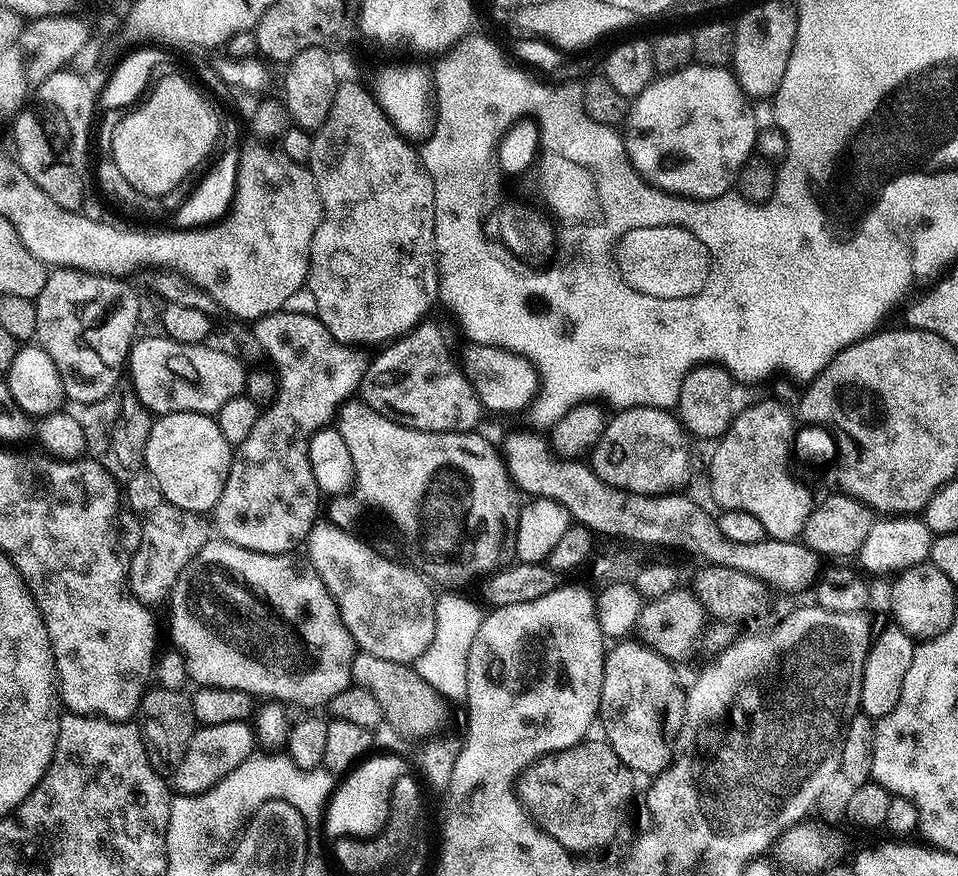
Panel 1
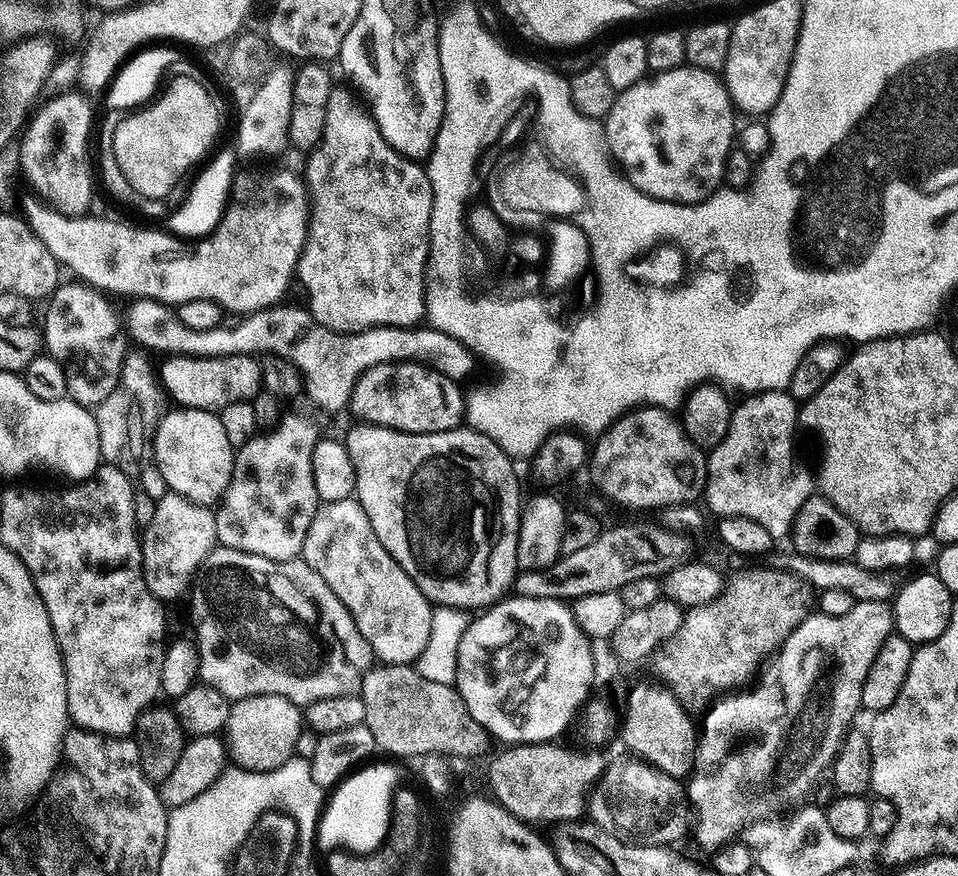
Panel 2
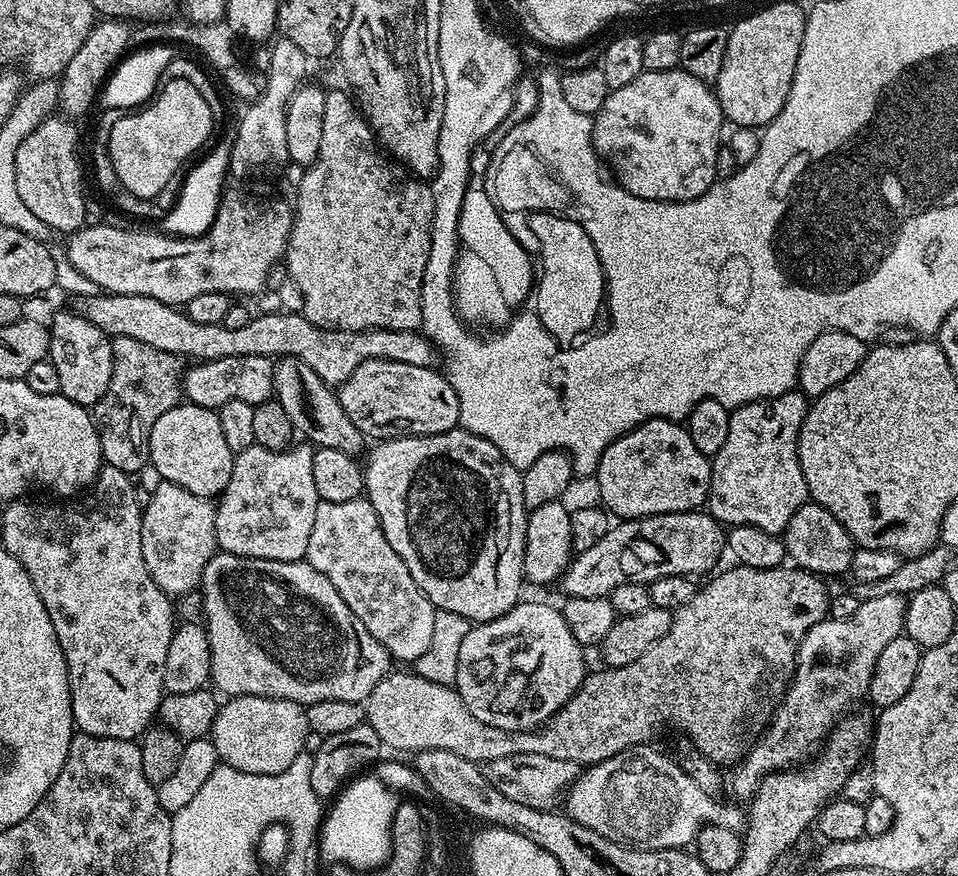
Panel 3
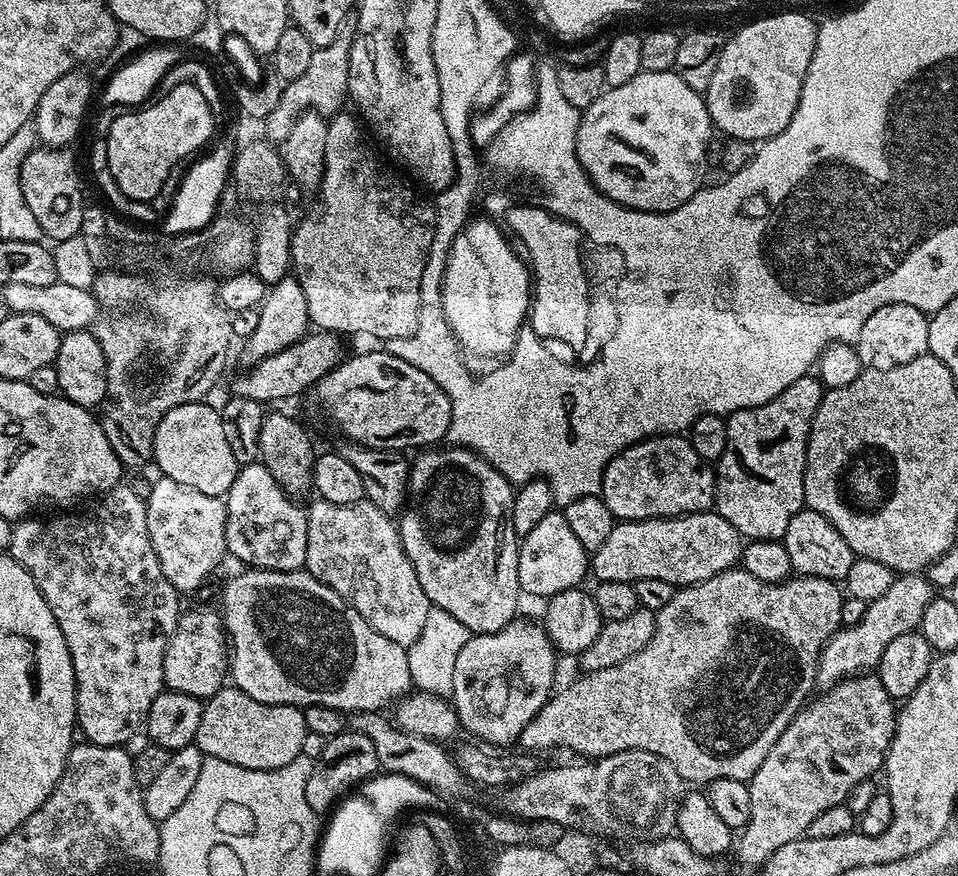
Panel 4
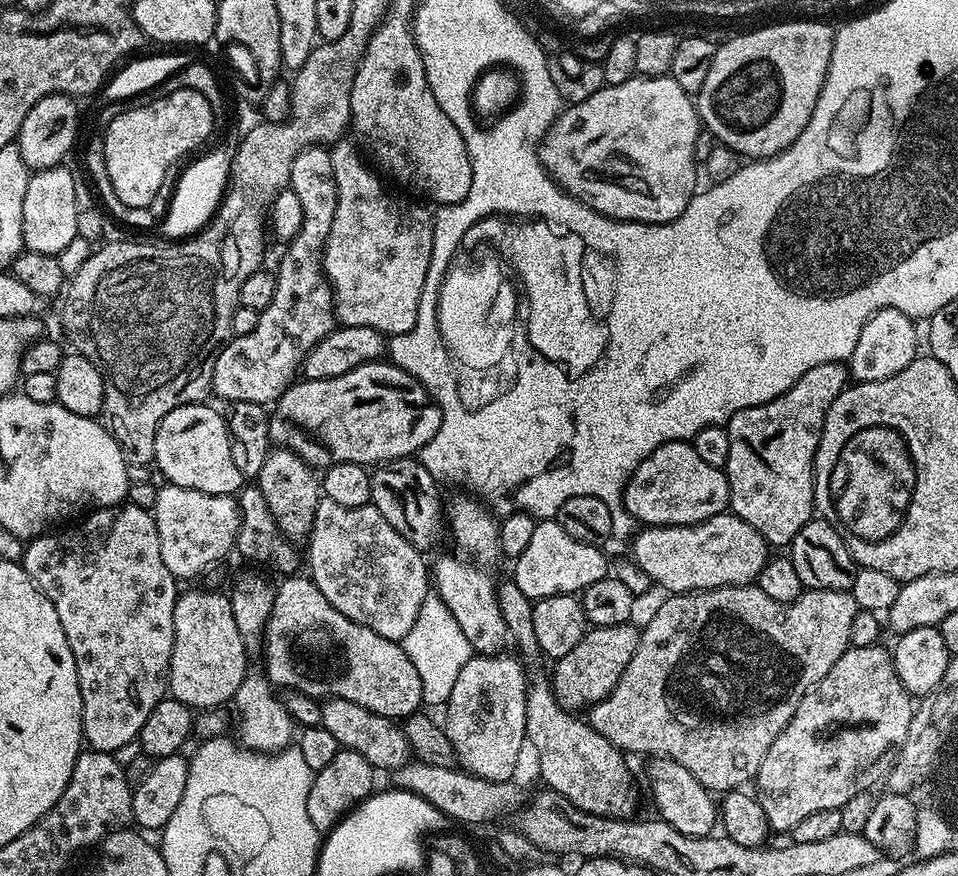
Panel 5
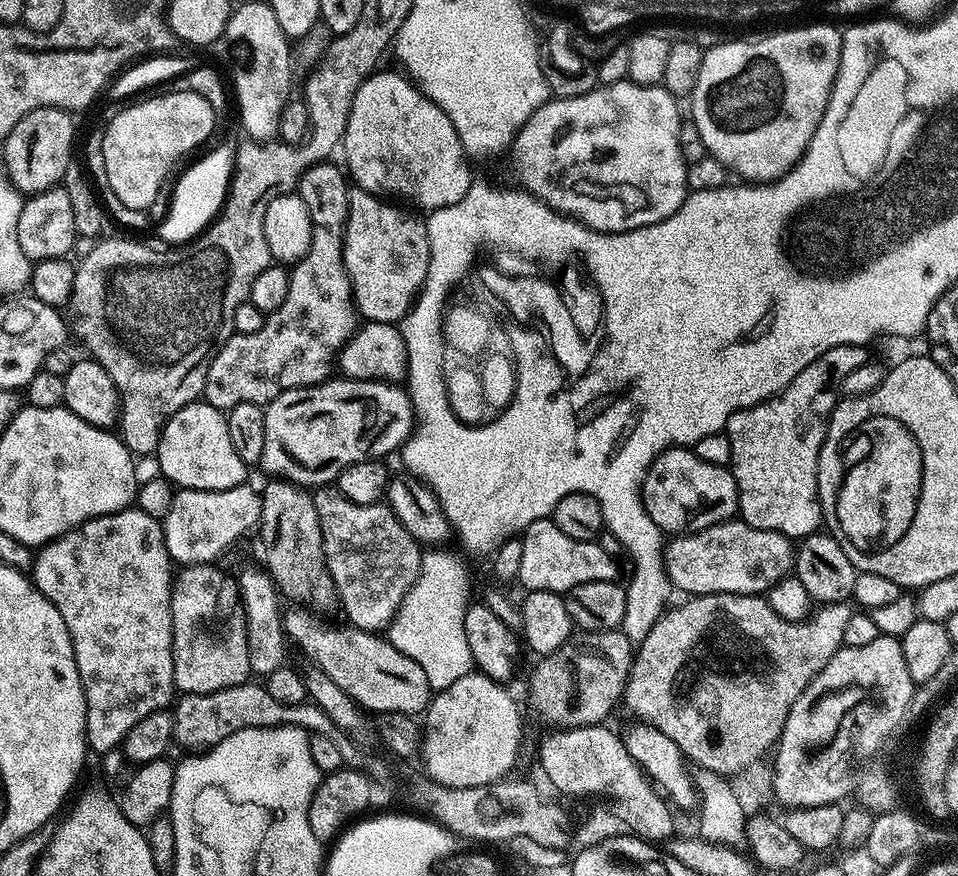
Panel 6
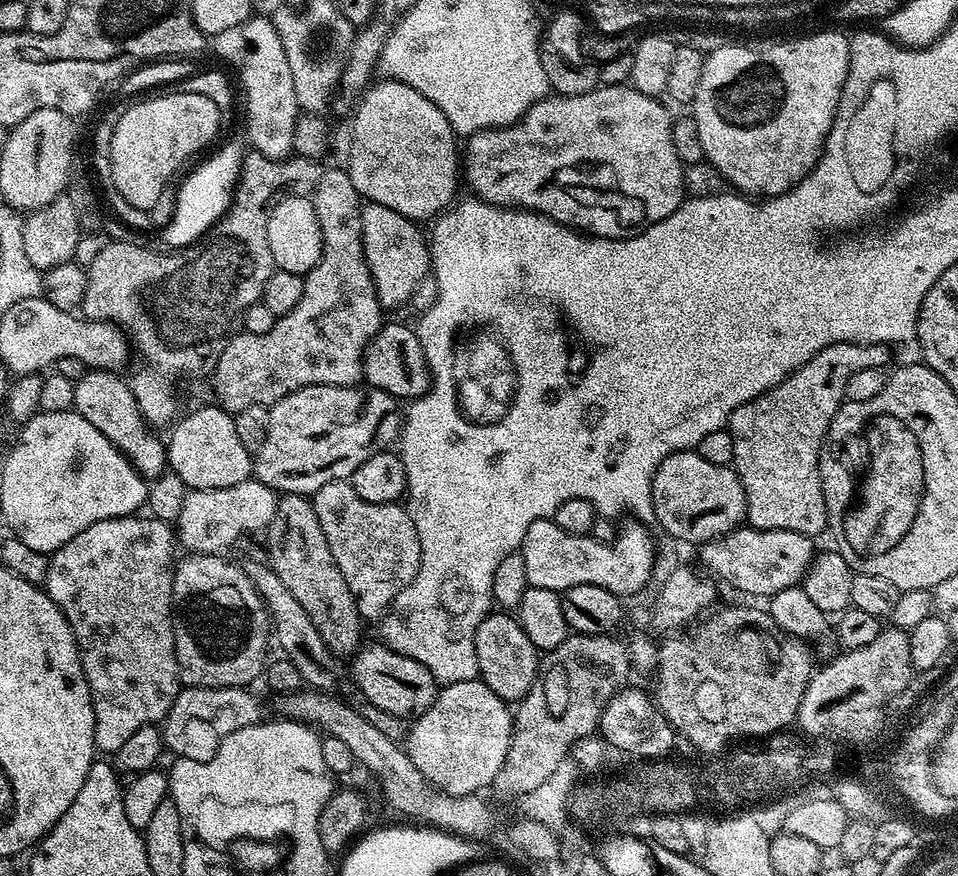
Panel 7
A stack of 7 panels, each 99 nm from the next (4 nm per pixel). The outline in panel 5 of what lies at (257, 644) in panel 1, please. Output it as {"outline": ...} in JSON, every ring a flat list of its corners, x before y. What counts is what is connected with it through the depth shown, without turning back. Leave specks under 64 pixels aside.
{"outline":[[292,574,279,581,276,588,273,610,262,631,264,638,264,667,262,672,272,686,285,684,288,690,299,690,311,693,312,689,312,656,320,660,320,672,328,679,328,692,341,696,350,702,358,702,358,706,368,708,383,716,405,718,417,711,424,700,422,678,418,678,418,670,414,670,414,662,404,653,397,641,382,638,374,630,354,622,343,616,338,610,326,602,322,590,307,575]]}

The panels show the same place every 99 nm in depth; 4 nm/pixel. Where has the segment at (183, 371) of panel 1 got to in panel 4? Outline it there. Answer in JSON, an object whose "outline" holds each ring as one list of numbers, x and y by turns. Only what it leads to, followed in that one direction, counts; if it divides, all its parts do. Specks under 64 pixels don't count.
{"outline":[[309,331,298,342,278,350,278,354,267,356,264,360,251,365,241,376,232,380,231,395,269,402,268,400,288,400,299,392,315,389,326,374,330,374,346,359,345,341,335,332]]}

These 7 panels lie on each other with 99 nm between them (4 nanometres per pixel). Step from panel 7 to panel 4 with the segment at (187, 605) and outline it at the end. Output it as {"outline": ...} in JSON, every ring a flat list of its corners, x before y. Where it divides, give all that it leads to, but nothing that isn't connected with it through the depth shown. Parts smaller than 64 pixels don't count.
{"outline":[[192,608,183,613,164,655,164,682,171,691,209,698,225,687,230,672,230,649,219,611]]}

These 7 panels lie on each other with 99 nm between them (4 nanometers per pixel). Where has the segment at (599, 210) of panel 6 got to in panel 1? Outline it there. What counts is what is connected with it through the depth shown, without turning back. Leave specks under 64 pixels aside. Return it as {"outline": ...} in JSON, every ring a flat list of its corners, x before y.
{"outline":[[693,62,687,68,661,75,652,81,642,94,638,94,631,101,628,109,628,119,622,128,622,147,628,152,628,160,644,177,648,183,656,188,661,188,664,192,671,192,674,196,687,196,690,200,713,200,719,196,729,195,733,191,734,185,744,163,756,152,756,134,758,123,756,116,752,113,752,108,748,104,744,91,740,89,740,84,736,81,735,72,728,68,711,68,708,64]]}

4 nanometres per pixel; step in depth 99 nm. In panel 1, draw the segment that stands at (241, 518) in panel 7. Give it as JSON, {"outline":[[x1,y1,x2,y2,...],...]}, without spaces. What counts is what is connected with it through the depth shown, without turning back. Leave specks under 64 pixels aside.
{"outline":[[167,502,143,517,144,525,140,528,140,541,136,544,136,553,133,554,132,560,130,556,126,564,127,591,131,592,140,603,149,606,157,606,156,604,160,603,163,605,171,597,172,587,178,582,182,570,186,570,186,566,196,557,198,550,202,550,202,546,210,539,210,524,204,520,207,519,201,513,182,510]]}

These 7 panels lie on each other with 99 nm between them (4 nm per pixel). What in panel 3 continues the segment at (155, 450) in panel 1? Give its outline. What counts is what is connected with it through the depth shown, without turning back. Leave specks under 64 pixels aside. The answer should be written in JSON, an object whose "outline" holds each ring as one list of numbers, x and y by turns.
{"outline":[[181,402,154,422,148,439,148,459,158,468,164,482,182,486,190,494,216,498,230,482,234,453,226,446,220,417,213,409]]}

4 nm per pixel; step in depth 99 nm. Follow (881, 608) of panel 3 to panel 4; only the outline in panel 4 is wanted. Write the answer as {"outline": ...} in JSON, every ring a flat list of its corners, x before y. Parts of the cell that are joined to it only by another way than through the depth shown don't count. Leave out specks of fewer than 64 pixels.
{"outline":[[924,574,897,575,894,586,882,594,882,598,869,603,866,614,862,614,862,622,841,627,839,632,826,642,816,667,816,683,821,689,827,690,847,680,849,676,858,676,875,669,882,658,882,650,894,638,907,632,915,632,922,622,922,614,926,606,930,606,934,595,932,583]]}

